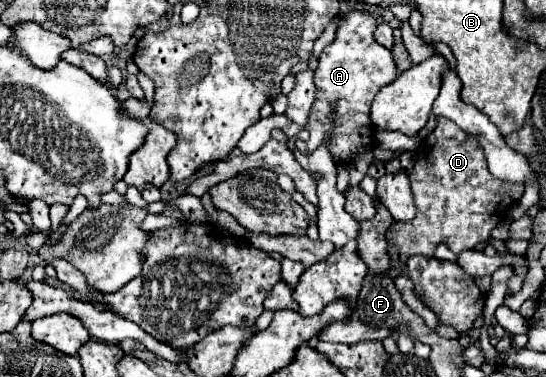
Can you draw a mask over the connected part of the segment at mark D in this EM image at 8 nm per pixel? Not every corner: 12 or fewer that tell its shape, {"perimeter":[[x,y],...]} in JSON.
{"perimeter":[[445,117],[409,179],[417,217],[387,243],[401,263],[473,249],[524,194]]}

